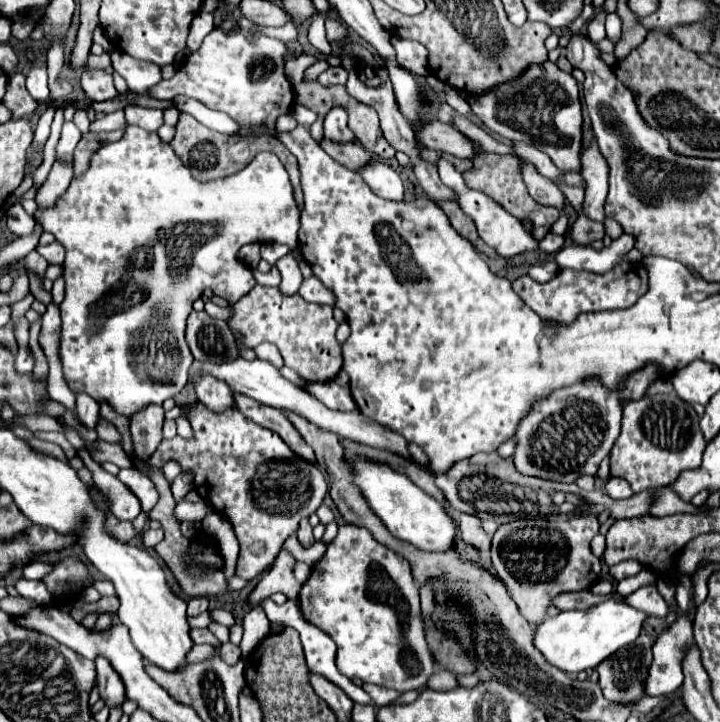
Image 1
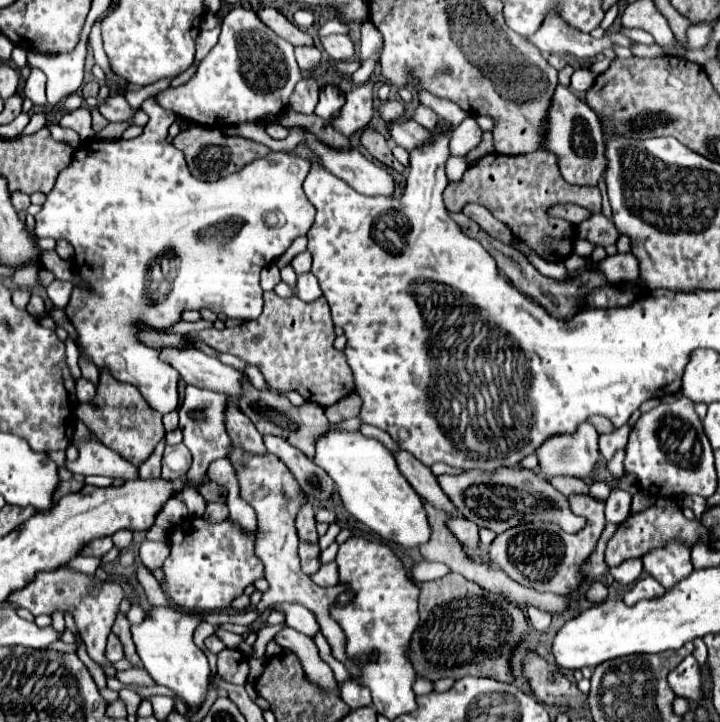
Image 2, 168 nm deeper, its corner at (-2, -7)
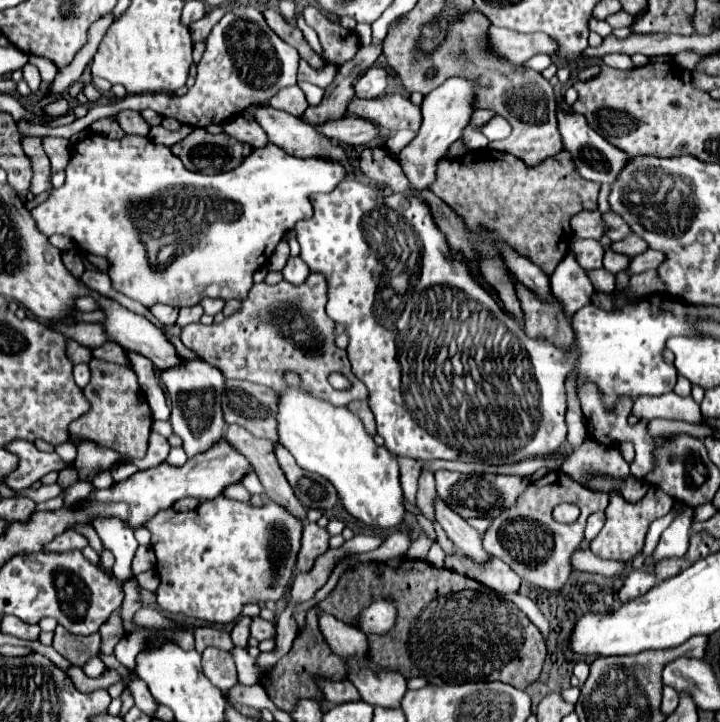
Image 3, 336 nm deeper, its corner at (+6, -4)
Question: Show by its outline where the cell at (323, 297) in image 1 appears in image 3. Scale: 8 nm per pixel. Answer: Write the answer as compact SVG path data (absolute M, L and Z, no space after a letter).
M290 257L286 267L282 269L282 275L288 283L302 285L310 273L308 273L308 265L304 265L304 261L300 261L300 257Z

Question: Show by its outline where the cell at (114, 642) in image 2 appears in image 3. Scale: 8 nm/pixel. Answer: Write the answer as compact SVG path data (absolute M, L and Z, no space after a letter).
M58 625L56 631L54 631L52 647L60 655L70 659L74 665L84 667L90 657L100 653L100 633L92 633L88 637L80 637L80 635L68 633L62 625Z

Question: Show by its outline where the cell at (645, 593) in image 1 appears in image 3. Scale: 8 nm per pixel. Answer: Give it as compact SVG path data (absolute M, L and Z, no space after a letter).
M632 571L626 579L624 579L624 585L622 589L618 591L618 597L620 601L632 601L636 599L640 593L646 593L652 585L656 585L656 577L646 573L646 571Z

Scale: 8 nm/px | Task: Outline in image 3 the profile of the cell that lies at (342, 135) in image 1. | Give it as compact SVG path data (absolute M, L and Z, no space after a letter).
M370 67L354 85L358 99L372 99L378 97L386 89L388 71L384 67Z

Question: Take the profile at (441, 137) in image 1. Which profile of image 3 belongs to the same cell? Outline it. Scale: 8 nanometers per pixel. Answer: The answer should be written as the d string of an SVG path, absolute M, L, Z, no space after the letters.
M346 115L340 121L328 121L324 125L318 125L316 129L318 133L342 145L370 145L374 139L380 137L374 123L354 115Z

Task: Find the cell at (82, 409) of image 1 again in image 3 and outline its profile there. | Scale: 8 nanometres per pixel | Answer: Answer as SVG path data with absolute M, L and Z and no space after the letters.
M80 363L80 365L74 367L74 381L76 381L78 387L86 387L88 385L88 381L90 381L90 369L88 369L88 365Z

